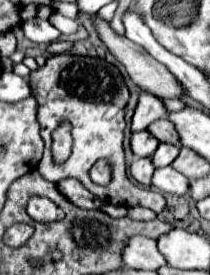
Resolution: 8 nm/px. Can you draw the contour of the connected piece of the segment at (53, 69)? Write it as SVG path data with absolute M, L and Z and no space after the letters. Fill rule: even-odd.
M54 54L48 58L44 66L34 70L30 74L30 88L32 96L40 102L38 106L38 122L42 128L42 138L46 142L44 158L40 162L40 174L48 178L50 182L58 182L62 178L76 178L80 180L90 192L98 192L102 200L116 206L146 206L154 210L156 214L164 210L166 198L152 190L136 186L128 176L124 168L124 108L128 104L130 92L128 86L120 74L120 70L102 60L102 58L90 58L90 56L72 56L72 54ZM62 124L72 124L72 154L66 162L56 164L52 160L52 132ZM98 158L108 158L112 166L112 182L108 186L98 186L90 180L89 172L92 164Z

